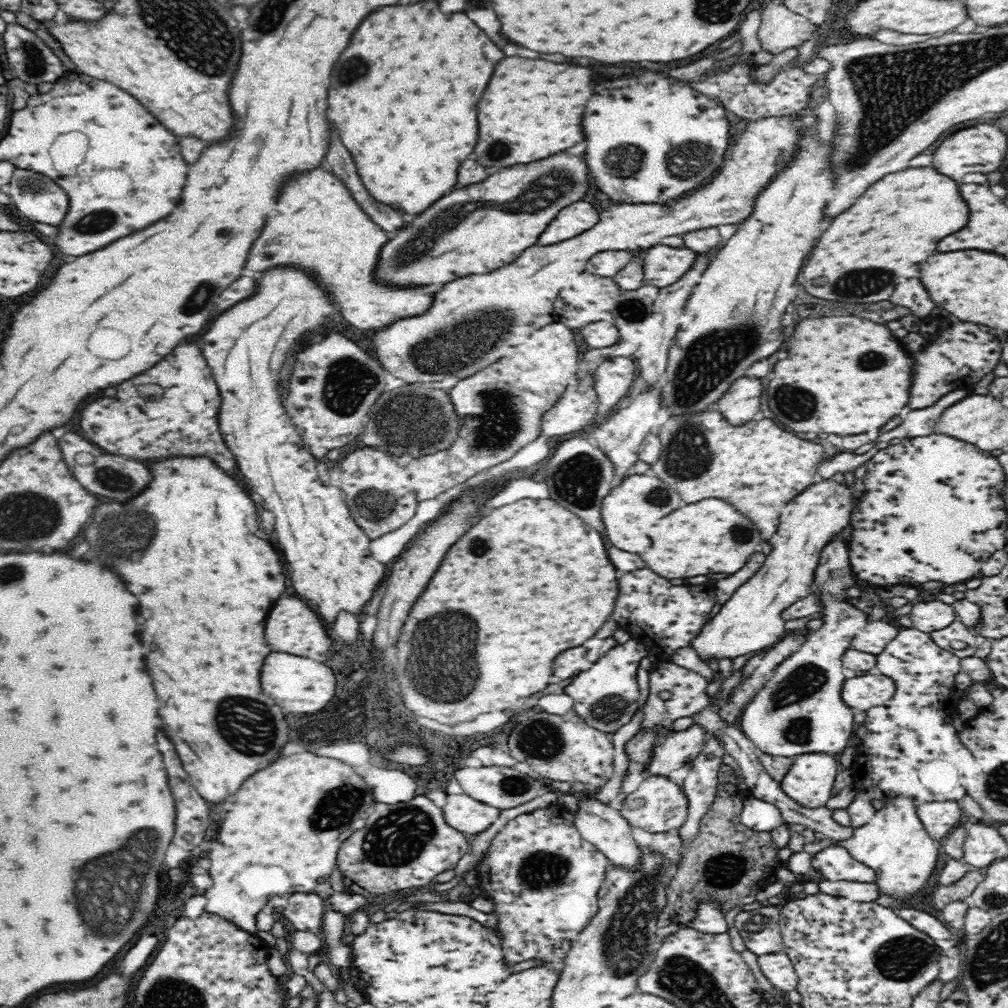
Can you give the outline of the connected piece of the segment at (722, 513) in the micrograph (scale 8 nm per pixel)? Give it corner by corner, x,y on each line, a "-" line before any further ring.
706,498
696,504
678,508
670,516
656,522
656,528
648,534
652,550
642,554
642,560
664,578
683,578
698,574
732,574
740,570
748,556
759,550
763,538
760,530
734,506
718,498

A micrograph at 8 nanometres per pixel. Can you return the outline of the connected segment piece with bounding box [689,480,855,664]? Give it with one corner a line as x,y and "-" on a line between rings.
825,480
817,483
816,486
810,486
800,496
795,496
782,509
778,528
768,540
772,544
772,550
765,556
763,566
722,603
719,612
712,615
702,625
701,631
689,642
689,647
696,651
704,664
708,664
710,660
724,660
724,658
732,660
751,652
756,654
756,652
776,644
780,638
786,638
784,634
788,634
788,632
784,628
785,620
782,619
782,612
807,594
812,595
815,572
820,564
822,549
835,534
850,523
852,510
855,508
851,500
852,494
846,485

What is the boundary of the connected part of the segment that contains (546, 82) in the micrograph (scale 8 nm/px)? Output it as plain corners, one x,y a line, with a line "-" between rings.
510,56
498,64
478,112
478,142
474,160
492,176
500,168
530,164
568,150
584,140
580,114
592,94
590,70
582,66
554,64

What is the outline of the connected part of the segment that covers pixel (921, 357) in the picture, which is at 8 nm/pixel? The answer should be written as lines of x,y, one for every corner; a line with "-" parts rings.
944,320
941,326
941,334
934,340
932,346
928,346
922,354
914,354
918,358
916,364
916,380
912,386
912,408
926,408
932,406
938,398
942,398
946,392
962,389
972,392
974,384
988,374
1001,359
1003,343
997,338
998,334
982,332
974,324
962,324
962,322
948,322

